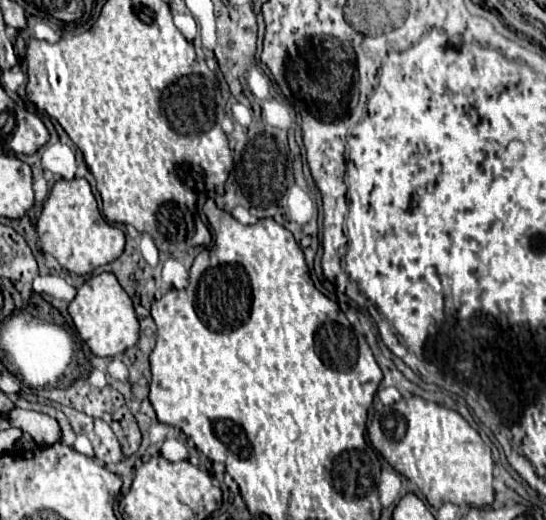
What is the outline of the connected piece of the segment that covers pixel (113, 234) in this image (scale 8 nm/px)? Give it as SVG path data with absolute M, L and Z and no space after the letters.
M59 179L53 185L47 201L43 203L37 233L41 251L51 253L63 269L77 275L87 275L97 267L115 261L125 249L125 233L101 217L87 179Z

